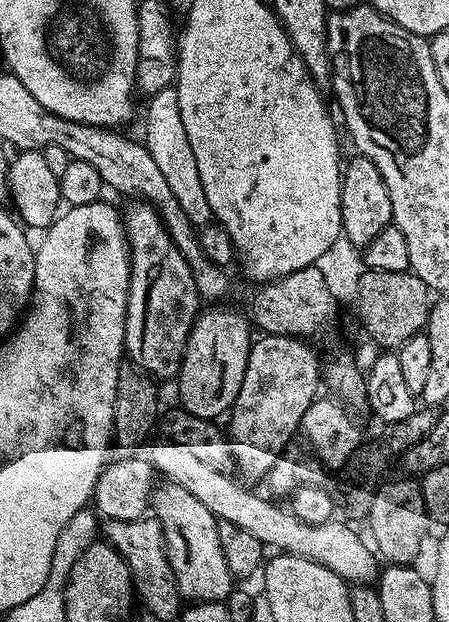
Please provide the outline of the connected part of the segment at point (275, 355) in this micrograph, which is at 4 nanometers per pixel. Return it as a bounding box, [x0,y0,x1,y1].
[230,336,322,482]

